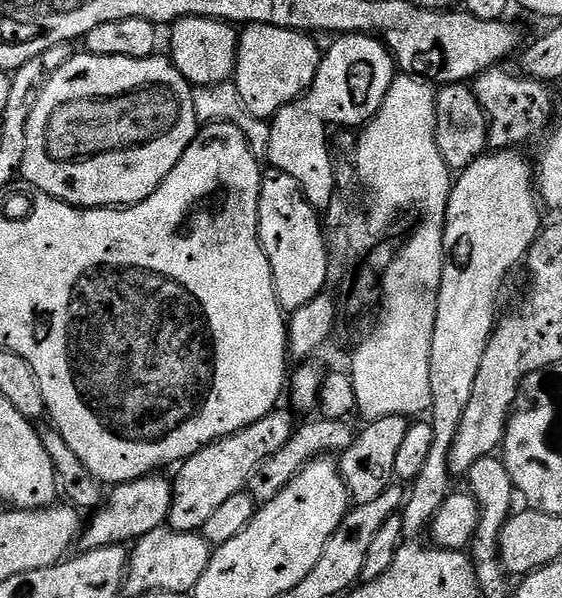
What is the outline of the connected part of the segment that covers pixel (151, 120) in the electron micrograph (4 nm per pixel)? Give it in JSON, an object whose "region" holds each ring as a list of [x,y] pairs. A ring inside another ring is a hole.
{"region":[[[81,51],[70,61],[65,61],[63,67],[50,73],[35,107],[31,111],[31,119],[27,119],[27,151],[23,151],[23,163],[19,173],[29,185],[37,188],[38,194],[54,197],[68,205],[76,205],[78,209],[107,209],[110,207],[128,207],[146,201],[153,192],[161,186],[163,179],[171,175],[175,163],[183,159],[183,151],[197,137],[199,122],[195,113],[195,103],[192,102],[194,86],[177,70],[173,62],[165,55],[151,57],[100,57],[88,51]]]}

